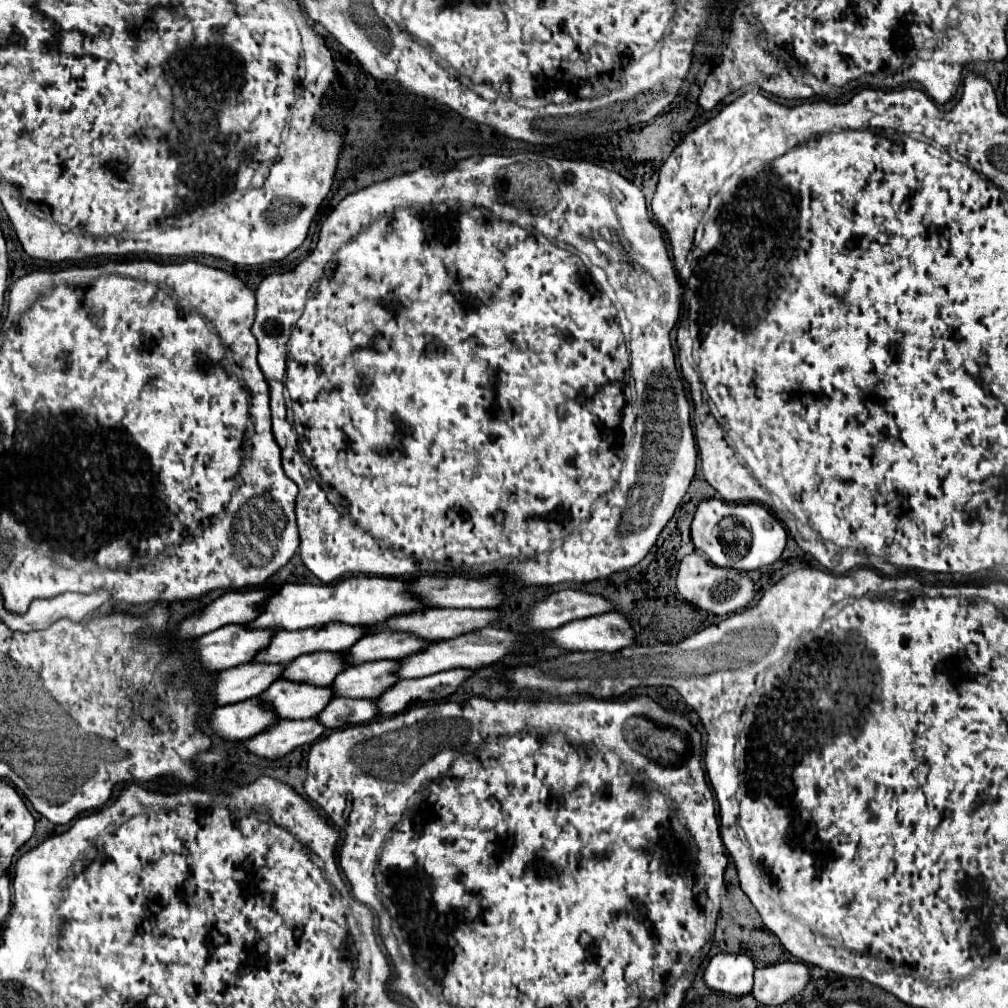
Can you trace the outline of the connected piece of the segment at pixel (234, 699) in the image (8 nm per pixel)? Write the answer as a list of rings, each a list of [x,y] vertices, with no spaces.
[[[245,663],[239,667],[231,667],[219,673],[217,683],[213,685],[213,695],[217,705],[239,703],[251,697],[257,697],[267,689],[267,685],[275,683],[283,675],[283,665],[259,665]]]

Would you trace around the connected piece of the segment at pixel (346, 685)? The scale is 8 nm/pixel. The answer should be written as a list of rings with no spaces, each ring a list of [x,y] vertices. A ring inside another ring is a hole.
[[[371,661],[361,665],[351,665],[337,675],[331,685],[335,695],[353,699],[375,699],[383,689],[391,689],[399,677],[395,677],[395,661]]]

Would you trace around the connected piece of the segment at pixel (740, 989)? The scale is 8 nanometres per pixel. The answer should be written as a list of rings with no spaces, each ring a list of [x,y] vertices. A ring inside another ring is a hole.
[[[719,953],[705,971],[707,987],[727,995],[749,995],[753,989],[755,963],[741,953]]]

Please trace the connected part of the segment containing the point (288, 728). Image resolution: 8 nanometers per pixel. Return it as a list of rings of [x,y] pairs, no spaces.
[[[303,719],[303,721],[279,721],[269,727],[265,733],[245,741],[245,747],[267,759],[279,759],[293,751],[299,745],[313,743],[325,733],[325,725],[317,719]]]

